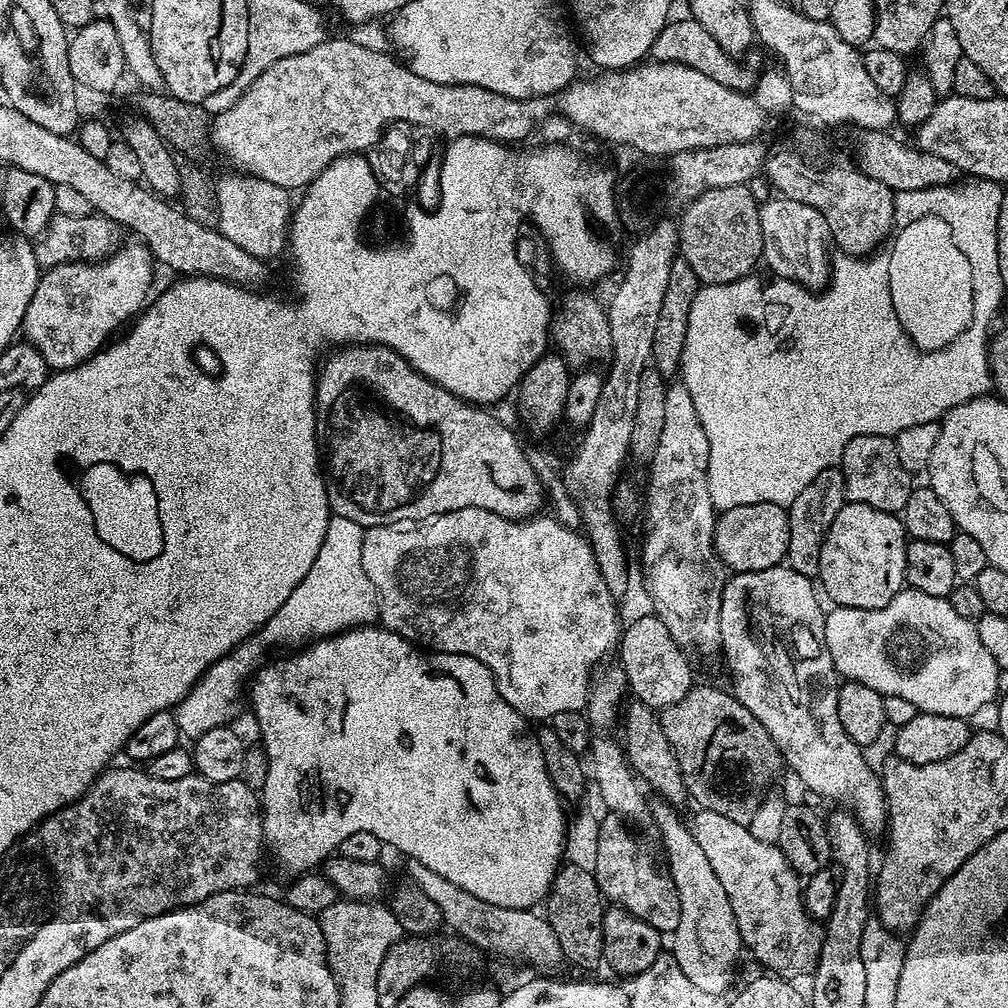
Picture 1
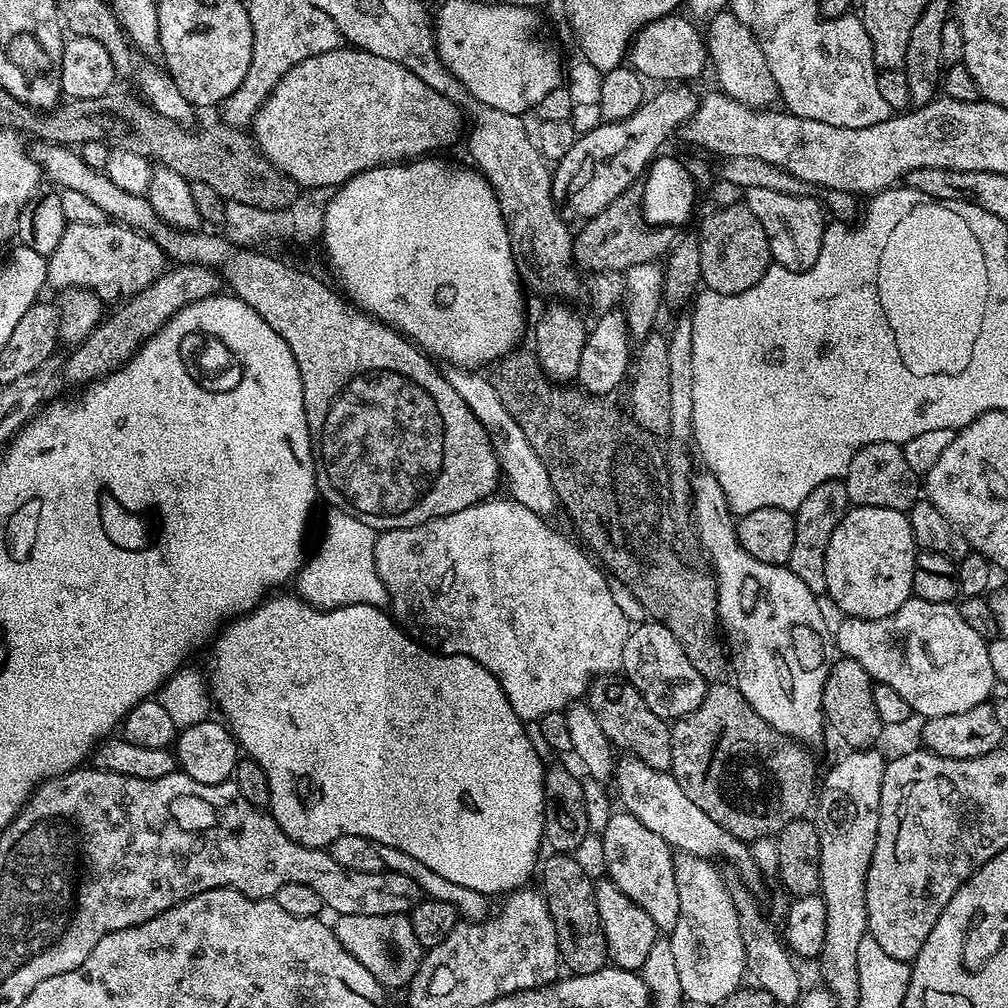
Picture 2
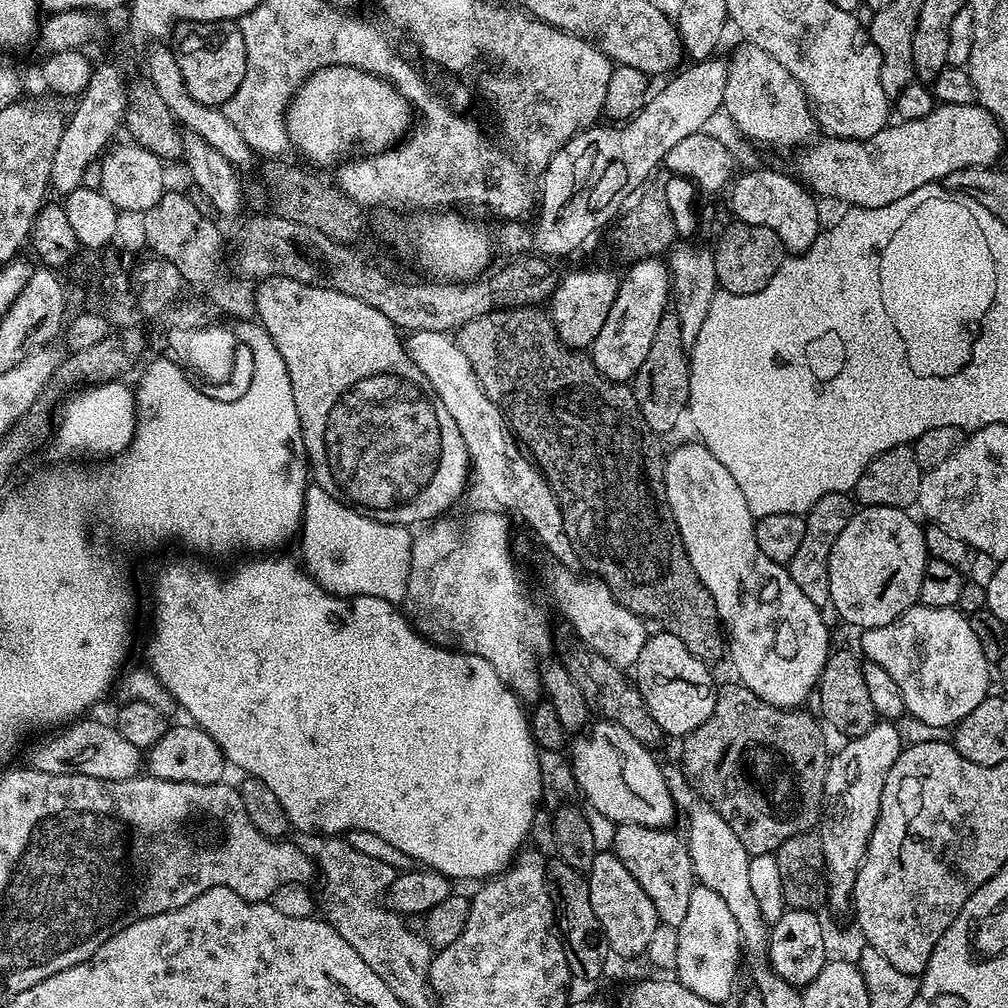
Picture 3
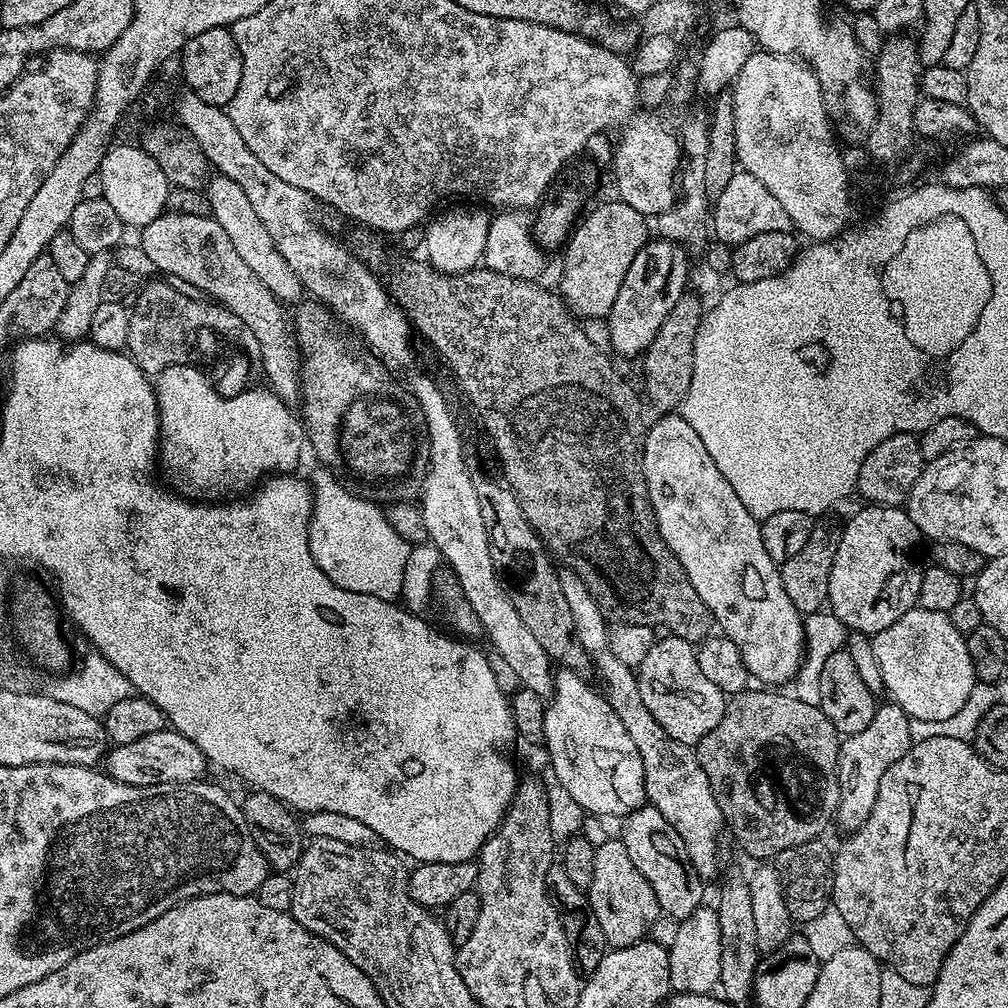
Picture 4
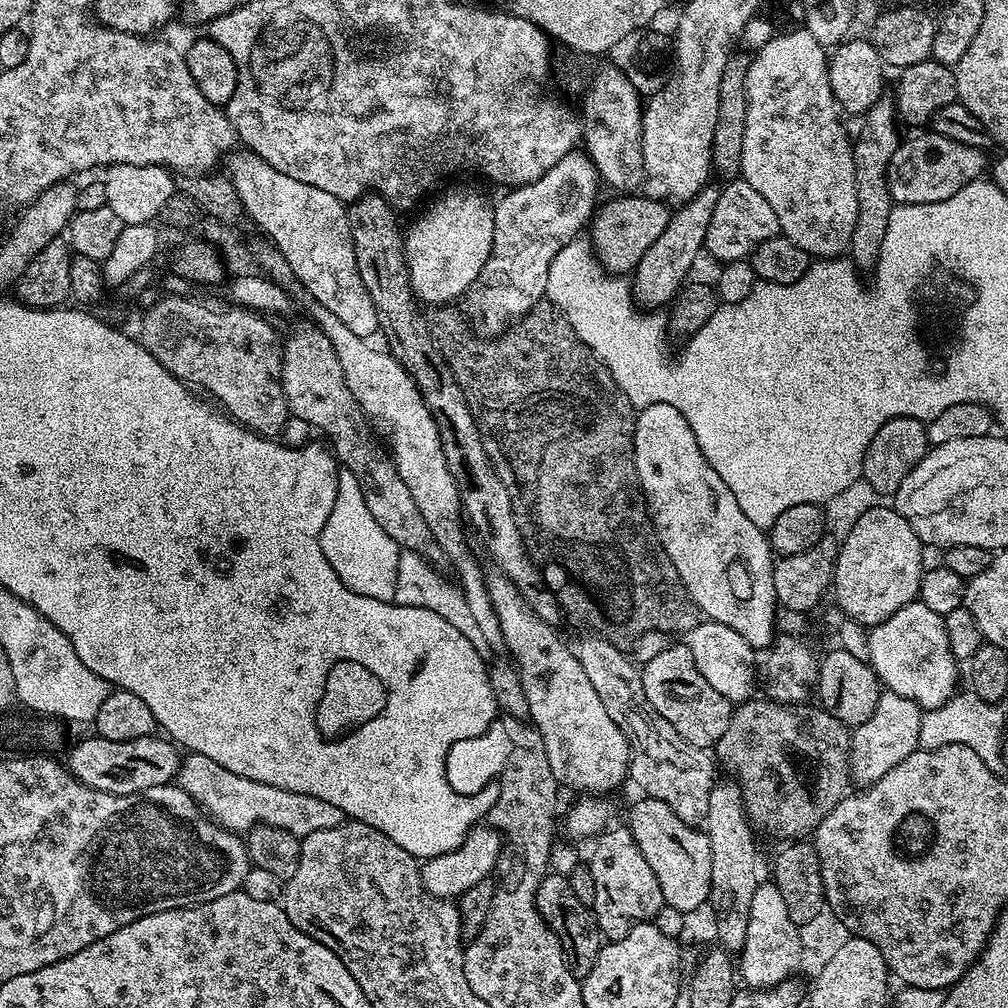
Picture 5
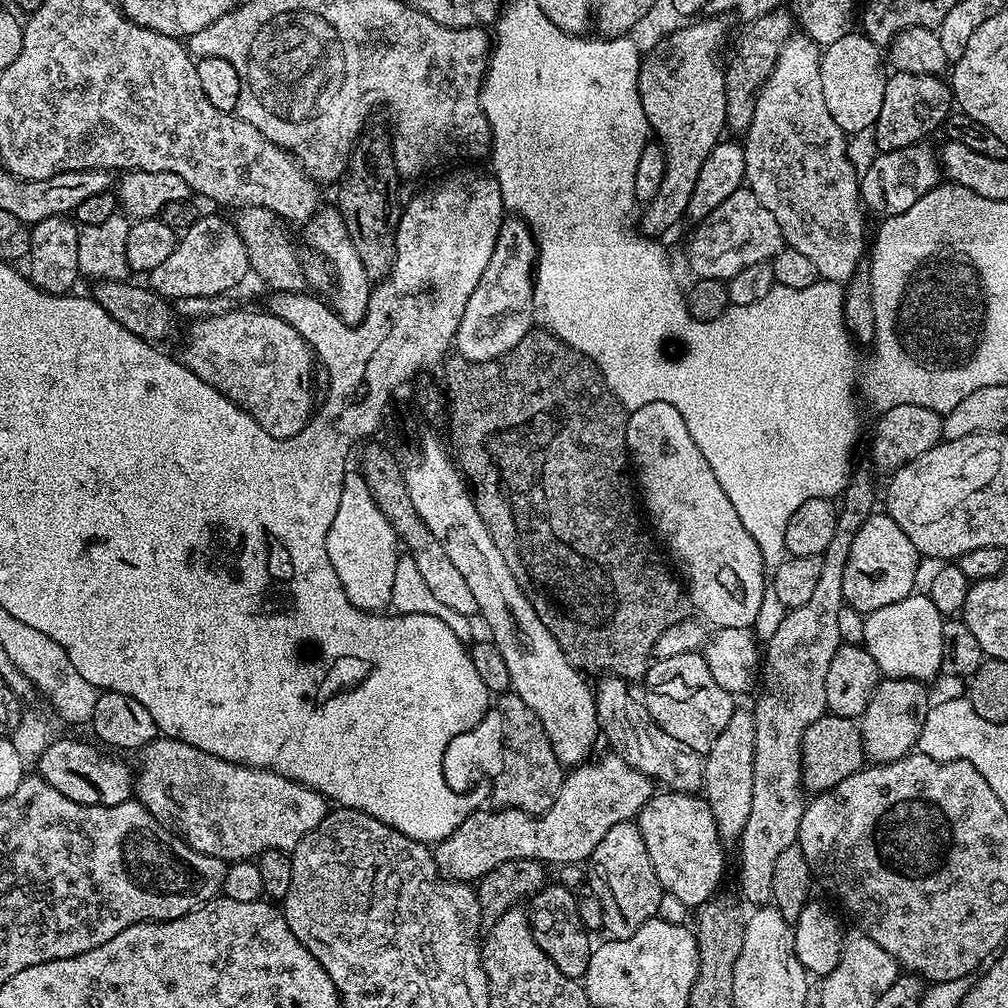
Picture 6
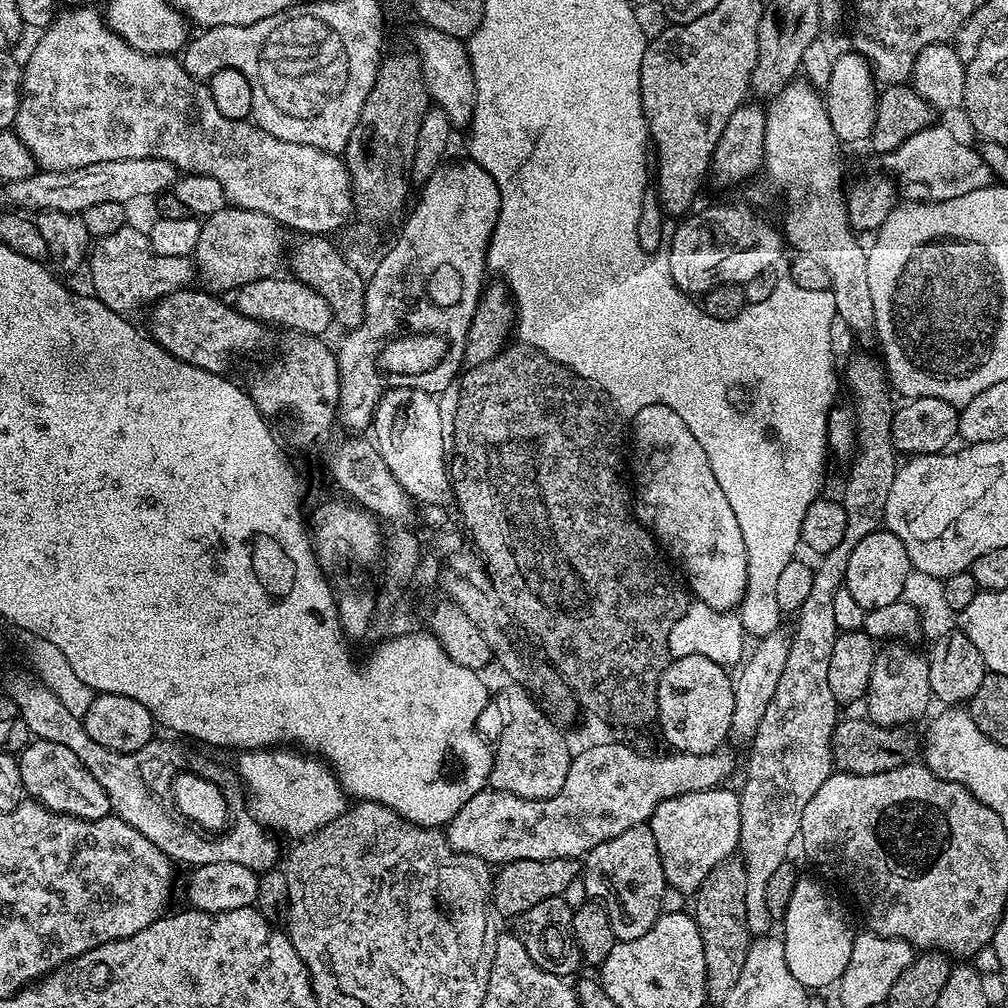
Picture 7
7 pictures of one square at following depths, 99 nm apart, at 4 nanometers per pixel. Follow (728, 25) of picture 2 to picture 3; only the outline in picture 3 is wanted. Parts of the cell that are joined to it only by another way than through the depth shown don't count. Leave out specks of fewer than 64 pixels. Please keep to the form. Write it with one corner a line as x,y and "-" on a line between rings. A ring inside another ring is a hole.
747,42
728,58
723,109
746,136
770,146
788,148
807,143
816,132
811,105
800,83
771,54

